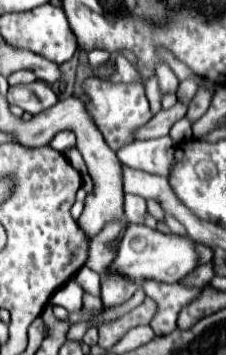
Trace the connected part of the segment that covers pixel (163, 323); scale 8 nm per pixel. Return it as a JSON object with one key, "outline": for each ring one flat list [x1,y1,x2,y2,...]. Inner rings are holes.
{"outline":[[145,281,143,289,147,293,147,297,151,297,157,305,157,313,151,319,151,329,155,331,155,335,165,335,175,331,175,321,179,311,189,305,191,301,195,301,195,295,199,295,199,291,203,291,203,287,195,289,195,293,183,293,183,287,179,283,173,285,165,285,161,281]]}

